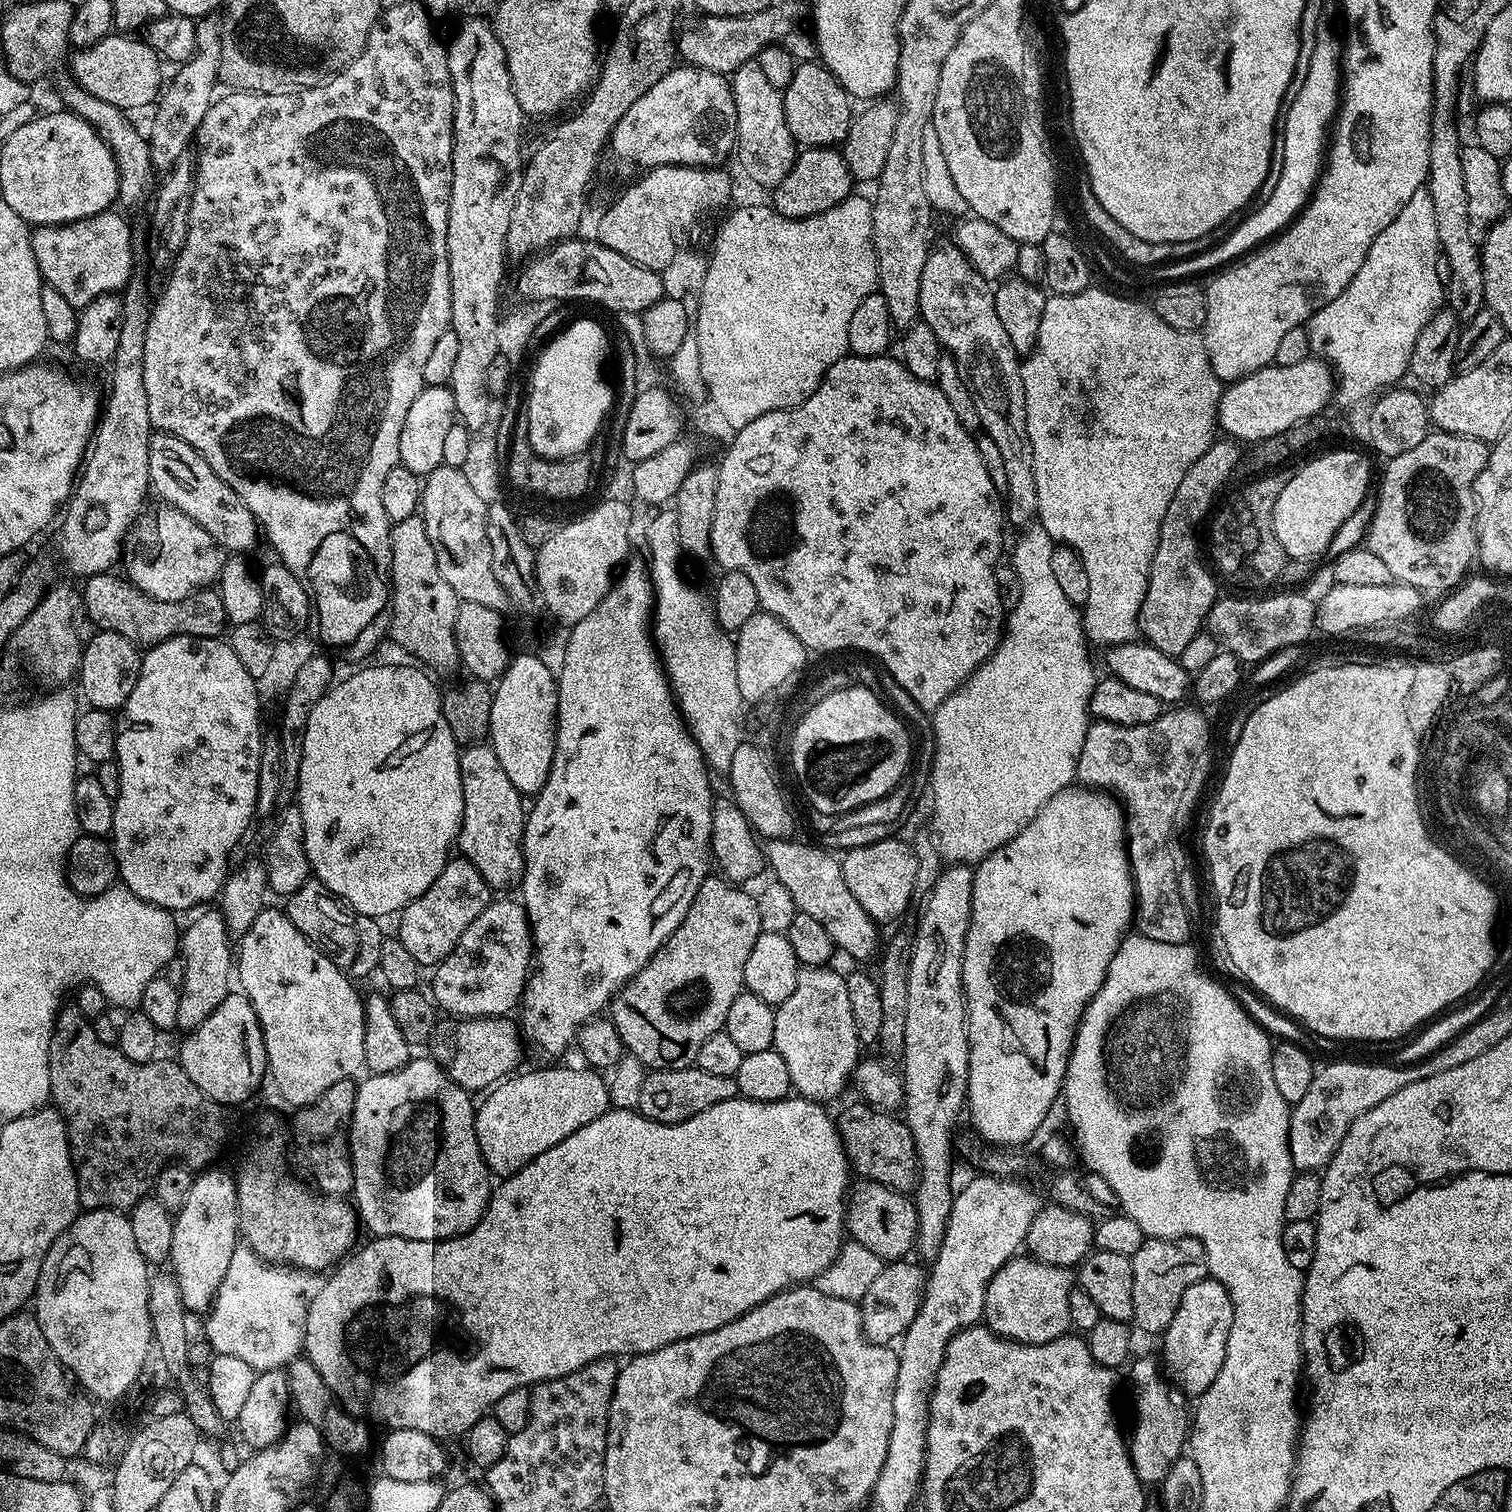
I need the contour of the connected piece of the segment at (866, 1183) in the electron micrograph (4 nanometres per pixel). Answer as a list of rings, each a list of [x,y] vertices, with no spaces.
[[[857,1179],[851,1185],[846,1201],[846,1232],[855,1243],[874,1250],[885,1262],[903,1260],[913,1251],[918,1230],[918,1214],[915,1203],[905,1193],[890,1190],[873,1180]]]

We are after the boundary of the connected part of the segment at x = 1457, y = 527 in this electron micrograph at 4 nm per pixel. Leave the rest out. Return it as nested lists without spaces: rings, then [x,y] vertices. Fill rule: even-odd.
[[[1432,430],[1429,431],[1426,438],[1422,438],[1422,442],[1418,442],[1418,446],[1414,446],[1414,450],[1406,450],[1406,454],[1393,456],[1385,463],[1388,465],[1385,466],[1384,477],[1380,480],[1380,492],[1378,491],[1376,496],[1376,513],[1373,514],[1372,524],[1368,527],[1366,546],[1371,552],[1378,554],[1378,558],[1382,558],[1382,562],[1386,562],[1393,581],[1409,584],[1411,588],[1421,590],[1429,588],[1432,592],[1442,592],[1441,594],[1444,594],[1449,590],[1455,589],[1469,575],[1468,567],[1471,566],[1472,560],[1474,564],[1478,556],[1478,545],[1476,542],[1476,479],[1478,474],[1482,474],[1482,470],[1486,466],[1489,451],[1489,445],[1478,438],[1470,438],[1453,432]]]

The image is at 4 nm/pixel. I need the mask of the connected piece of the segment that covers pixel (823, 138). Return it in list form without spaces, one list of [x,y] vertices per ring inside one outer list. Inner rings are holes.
[[[797,63],[794,78],[782,91],[784,93],[784,109],[786,110],[786,126],[790,126],[790,134],[796,140],[797,145],[804,148],[830,148],[843,145],[846,134],[852,125],[853,101],[850,99],[847,90],[837,82],[835,76],[824,67],[823,63]]]

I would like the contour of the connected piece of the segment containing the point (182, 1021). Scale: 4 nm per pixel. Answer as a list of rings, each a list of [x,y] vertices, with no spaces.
[[[218,910],[203,912],[199,913],[201,916],[185,932],[183,929],[178,940],[178,955],[184,960],[186,978],[182,978],[178,985],[180,997],[176,1028],[184,1034],[202,1026],[202,1022],[206,1022],[206,1018],[210,1018],[210,1014],[222,1006],[230,994],[231,988],[228,987],[234,984],[234,944],[228,941],[230,933],[224,916]]]

